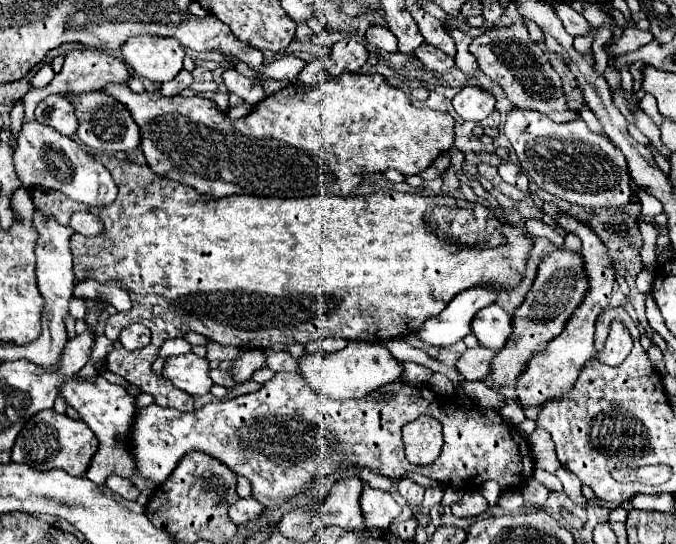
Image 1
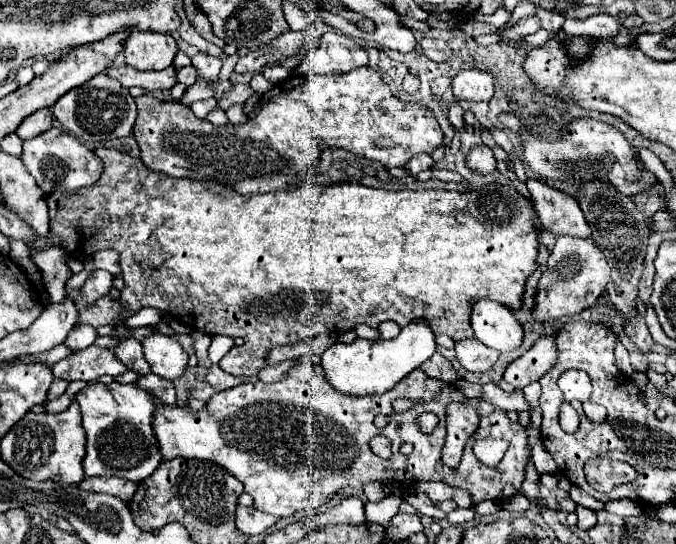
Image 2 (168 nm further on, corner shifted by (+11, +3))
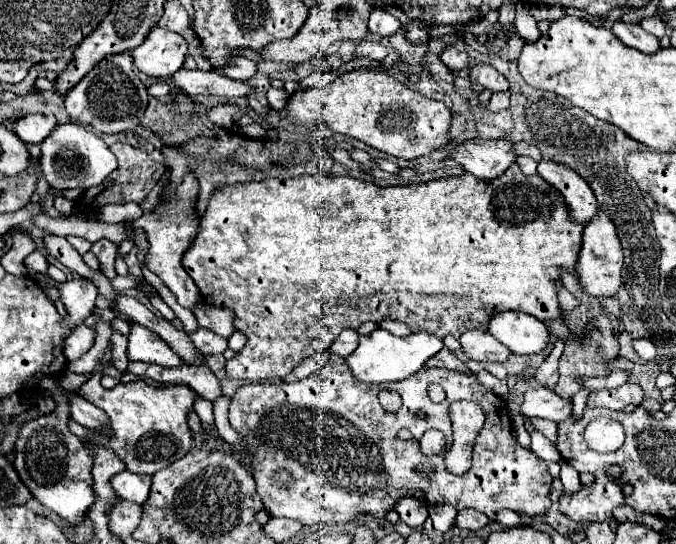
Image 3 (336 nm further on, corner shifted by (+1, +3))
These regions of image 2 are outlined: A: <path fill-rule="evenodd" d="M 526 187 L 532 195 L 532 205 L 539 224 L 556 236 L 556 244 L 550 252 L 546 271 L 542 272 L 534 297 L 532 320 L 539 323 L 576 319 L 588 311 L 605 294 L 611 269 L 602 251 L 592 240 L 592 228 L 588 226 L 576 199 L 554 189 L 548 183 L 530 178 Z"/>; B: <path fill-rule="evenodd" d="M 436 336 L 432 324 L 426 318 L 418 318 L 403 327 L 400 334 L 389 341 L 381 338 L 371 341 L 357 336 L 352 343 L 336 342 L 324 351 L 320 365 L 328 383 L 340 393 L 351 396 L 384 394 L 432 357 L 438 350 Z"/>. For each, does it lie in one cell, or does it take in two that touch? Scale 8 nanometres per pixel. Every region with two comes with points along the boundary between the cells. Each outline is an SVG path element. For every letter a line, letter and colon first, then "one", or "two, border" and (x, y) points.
A: two, border (557, 238), (560, 235), (569, 235), (590, 239)
B: one

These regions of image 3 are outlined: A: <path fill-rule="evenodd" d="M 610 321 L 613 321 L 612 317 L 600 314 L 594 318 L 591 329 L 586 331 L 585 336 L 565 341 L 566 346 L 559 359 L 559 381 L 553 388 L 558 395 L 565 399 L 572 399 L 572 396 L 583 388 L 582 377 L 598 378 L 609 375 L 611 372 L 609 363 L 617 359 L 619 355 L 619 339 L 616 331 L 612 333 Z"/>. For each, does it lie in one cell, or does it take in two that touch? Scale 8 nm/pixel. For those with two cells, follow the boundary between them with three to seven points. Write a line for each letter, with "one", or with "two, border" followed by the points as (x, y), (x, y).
A: one

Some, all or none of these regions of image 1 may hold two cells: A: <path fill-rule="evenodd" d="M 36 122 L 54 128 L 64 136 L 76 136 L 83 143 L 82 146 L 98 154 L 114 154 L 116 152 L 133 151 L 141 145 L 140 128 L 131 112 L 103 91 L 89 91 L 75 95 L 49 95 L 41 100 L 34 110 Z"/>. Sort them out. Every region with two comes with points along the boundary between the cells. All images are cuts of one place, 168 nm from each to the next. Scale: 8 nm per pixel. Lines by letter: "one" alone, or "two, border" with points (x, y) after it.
A: two, border (69, 96), (68, 98), (77, 120), (76, 133)

